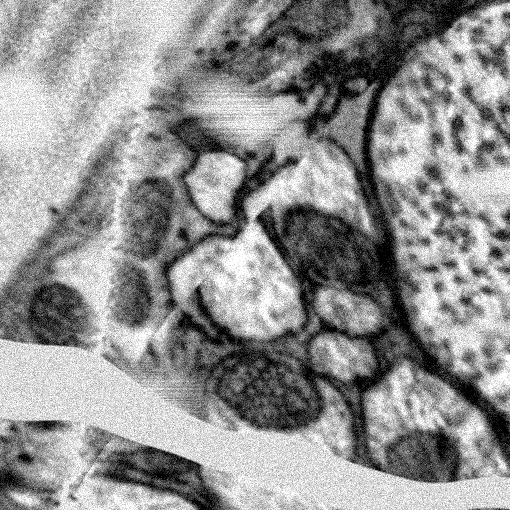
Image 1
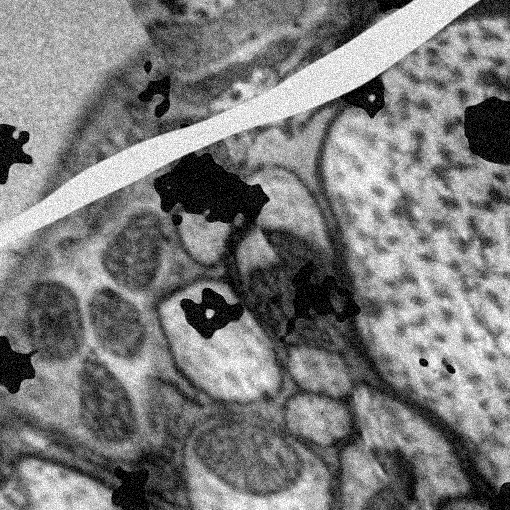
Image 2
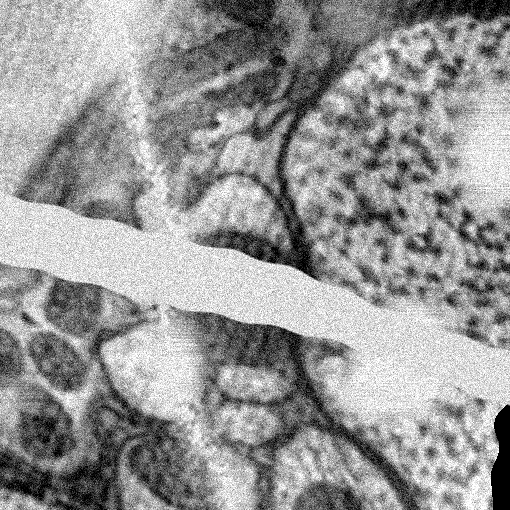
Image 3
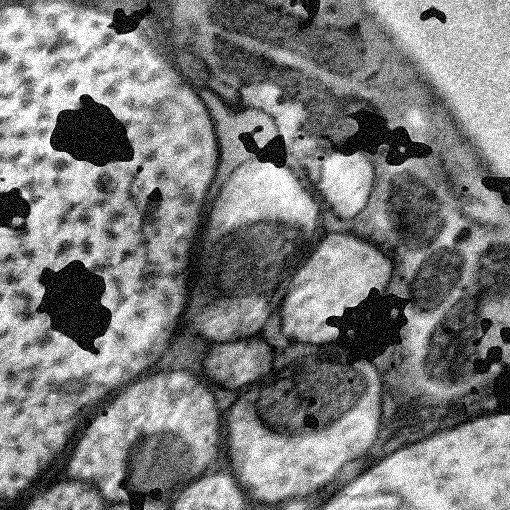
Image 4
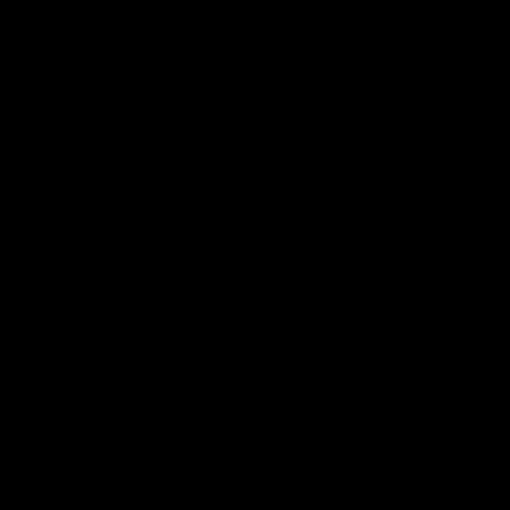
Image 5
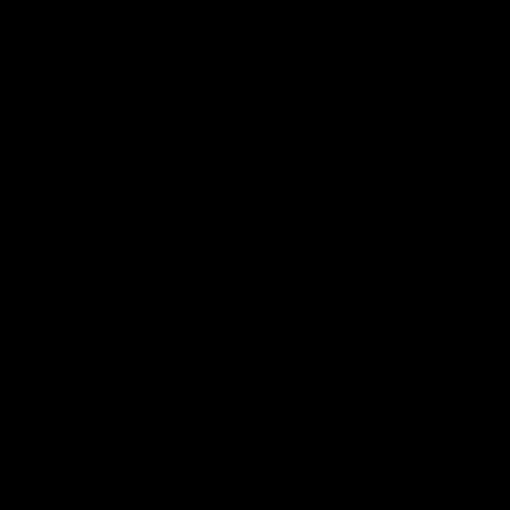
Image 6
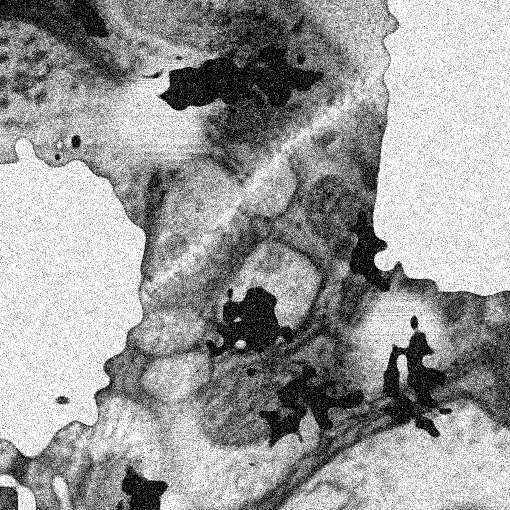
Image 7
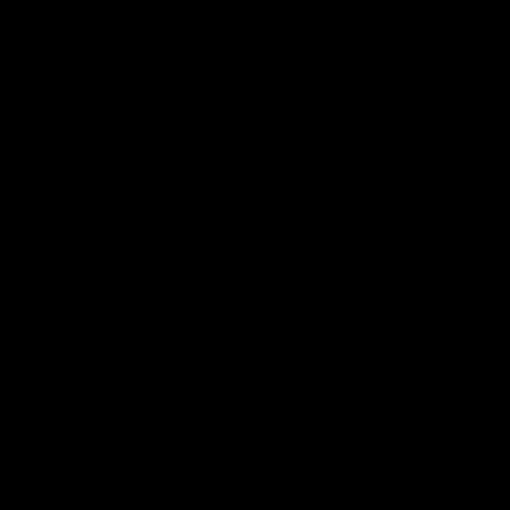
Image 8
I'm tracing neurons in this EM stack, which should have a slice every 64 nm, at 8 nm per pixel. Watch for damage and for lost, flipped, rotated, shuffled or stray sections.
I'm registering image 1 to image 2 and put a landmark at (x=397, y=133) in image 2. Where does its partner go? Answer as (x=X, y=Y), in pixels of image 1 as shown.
(x=437, y=118)

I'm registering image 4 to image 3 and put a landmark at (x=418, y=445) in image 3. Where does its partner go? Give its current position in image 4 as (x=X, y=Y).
(x=66, y=376)

